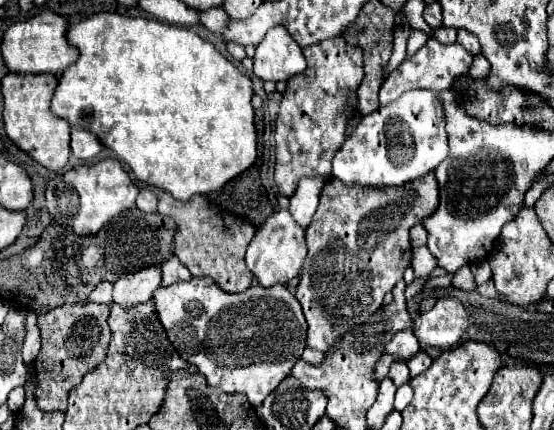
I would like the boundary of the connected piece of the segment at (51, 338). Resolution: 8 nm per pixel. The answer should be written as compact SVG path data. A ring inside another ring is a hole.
M63 304L55 310L37 316L41 332L41 352L35 358L35 402L43 412L67 412L67 394L75 388L87 372L105 360L111 330L107 324L109 304Z

